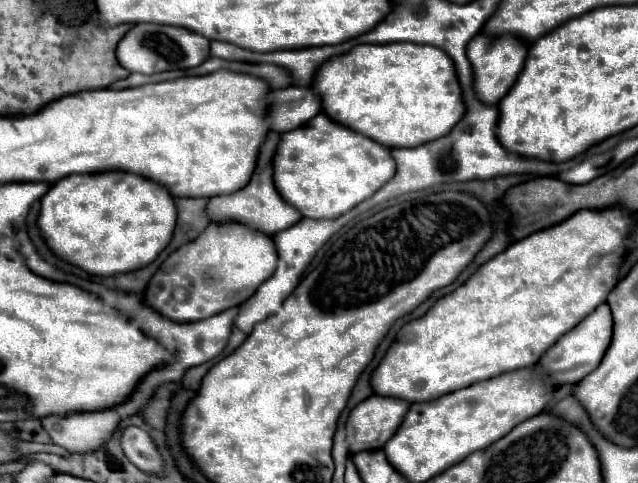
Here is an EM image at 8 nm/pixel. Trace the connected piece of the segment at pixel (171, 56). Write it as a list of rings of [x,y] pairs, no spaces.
[[[137,24],[117,46],[117,60],[123,68],[141,74],[155,74],[163,70],[185,70],[199,66],[209,58],[209,40],[187,28],[163,26],[163,24]]]

